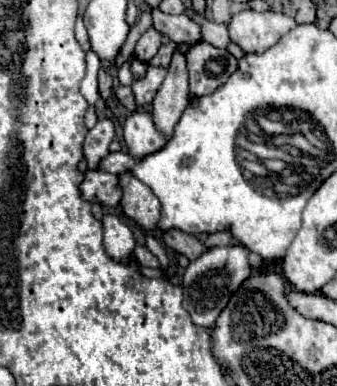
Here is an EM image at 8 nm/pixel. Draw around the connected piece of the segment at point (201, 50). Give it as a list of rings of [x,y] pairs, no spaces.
[[[205,41],[189,47],[185,59],[189,71],[189,91],[197,97],[211,95],[215,89],[225,85],[237,69],[237,59],[227,49],[217,49]]]

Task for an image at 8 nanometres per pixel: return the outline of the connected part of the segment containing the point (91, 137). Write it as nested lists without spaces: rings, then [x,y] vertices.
[[[109,119],[99,121],[87,135],[83,143],[83,153],[87,157],[89,169],[97,169],[97,163],[109,153],[109,143],[115,137],[115,127]]]

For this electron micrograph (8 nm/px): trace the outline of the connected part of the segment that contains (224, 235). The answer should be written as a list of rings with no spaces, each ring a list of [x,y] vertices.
[[[219,231],[219,233],[211,233],[207,239],[205,239],[205,247],[215,247],[215,245],[231,245],[235,243],[231,233],[229,231]]]

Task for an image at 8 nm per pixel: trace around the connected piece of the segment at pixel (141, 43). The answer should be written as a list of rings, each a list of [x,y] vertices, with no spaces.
[[[149,27],[137,41],[135,45],[135,55],[143,61],[151,61],[151,57],[157,53],[157,49],[161,47],[161,33],[153,27]]]

